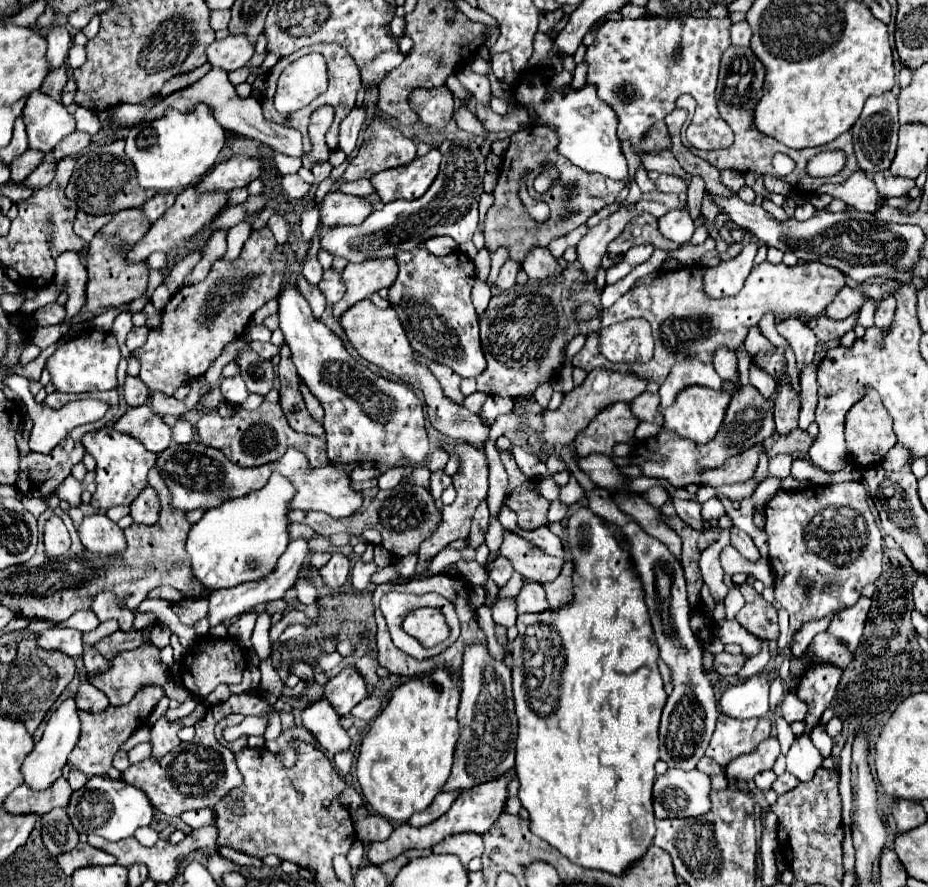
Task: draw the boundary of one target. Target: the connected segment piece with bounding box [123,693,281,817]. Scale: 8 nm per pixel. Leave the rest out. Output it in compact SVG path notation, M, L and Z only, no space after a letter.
M241 693L241 695L231 695L225 703L209 705L207 715L195 723L195 737L189 743L181 743L177 749L167 753L163 759L145 759L137 765L131 765L125 773L123 779L135 787L141 787L141 791L147 793L151 799L153 807L169 817L181 815L183 811L191 809L201 809L201 807L213 807L217 799L225 797L233 787L239 787L241 773L235 767L235 755L223 747L217 737L215 737L215 725L227 713L241 713L241 715L269 715L269 733L279 733L279 713L273 711L273 707L255 695Z

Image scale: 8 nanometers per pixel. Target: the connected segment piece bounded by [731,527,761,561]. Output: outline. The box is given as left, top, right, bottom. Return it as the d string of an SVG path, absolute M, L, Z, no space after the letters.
M733 527L731 529L731 545L745 557L745 559L749 559L749 561L757 561L761 555L759 555L759 549L755 547L755 543L753 543L753 539L747 535L747 533L743 533L741 529L737 529L737 527Z

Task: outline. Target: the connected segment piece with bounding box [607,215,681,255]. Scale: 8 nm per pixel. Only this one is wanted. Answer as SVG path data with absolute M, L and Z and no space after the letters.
M639 215L637 219L631 221L631 227L625 229L625 233L621 233L611 245L609 245L609 253L611 255L625 255L631 247L635 245L653 245L655 249L665 249L665 251L675 251L681 245L663 239L663 235L657 229L657 219L653 215Z

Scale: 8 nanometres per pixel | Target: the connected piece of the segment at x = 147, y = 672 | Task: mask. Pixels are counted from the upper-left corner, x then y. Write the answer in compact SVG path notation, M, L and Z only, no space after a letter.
M143 643L135 649L129 651L121 651L119 655L115 655L109 661L109 669L103 671L101 675L87 675L87 681L91 685L95 685L97 689L101 689L111 705L125 705L133 699L133 695L147 687L147 685L156 685L165 691L165 695L176 700L179 704L185 702L188 698L193 697L191 693L184 687L176 686L173 682L170 669L165 664L161 663L161 649L149 643Z

